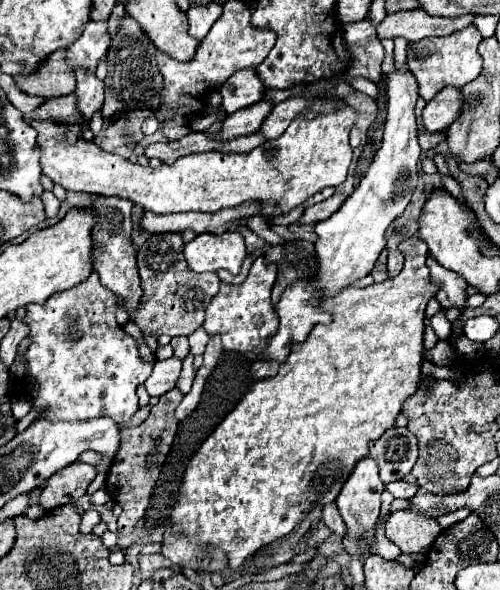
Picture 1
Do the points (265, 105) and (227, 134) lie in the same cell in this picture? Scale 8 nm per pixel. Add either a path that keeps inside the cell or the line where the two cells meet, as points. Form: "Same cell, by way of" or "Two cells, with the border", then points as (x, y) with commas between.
Same cell, by way of (242, 118)

